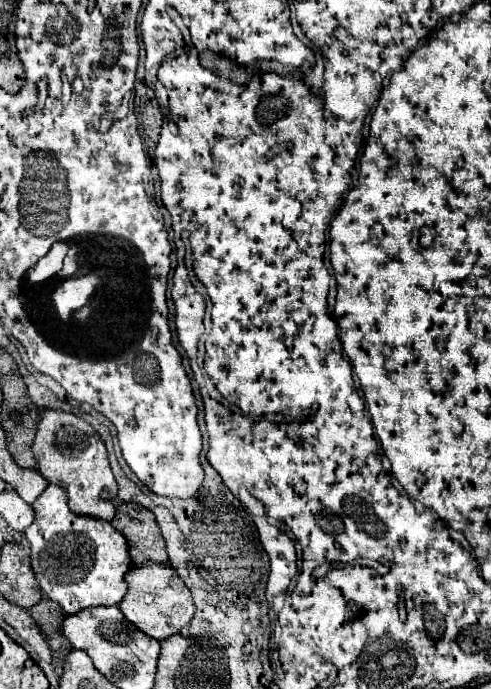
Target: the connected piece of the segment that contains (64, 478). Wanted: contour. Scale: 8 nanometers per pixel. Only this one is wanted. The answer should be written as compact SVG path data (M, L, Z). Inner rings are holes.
M46 410L42 420L38 422L32 452L38 460L40 474L48 482L62 486L66 490L68 506L72 512L100 518L100 520L114 518L118 484L108 466L106 446L102 438L96 434L96 430L86 420L74 414L68 414L68 412Z

